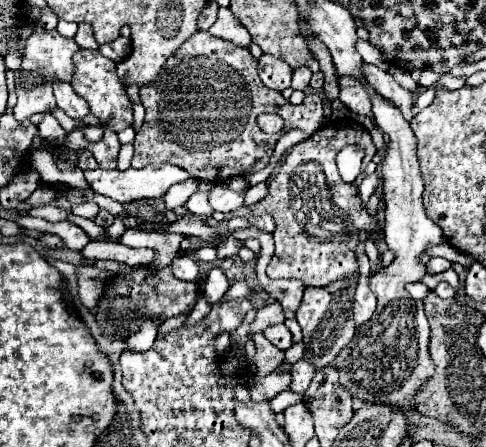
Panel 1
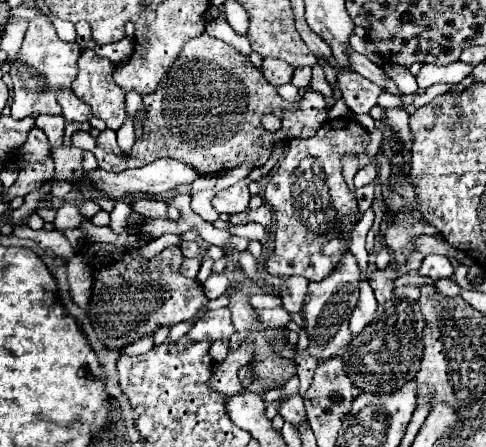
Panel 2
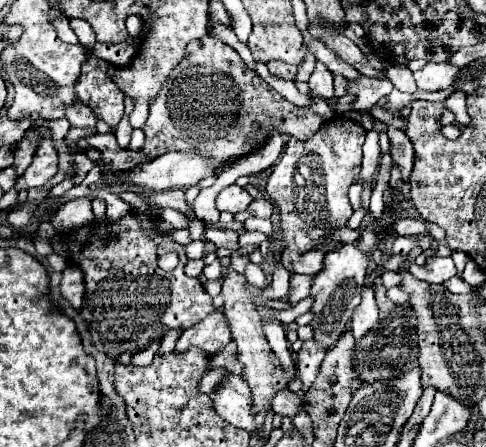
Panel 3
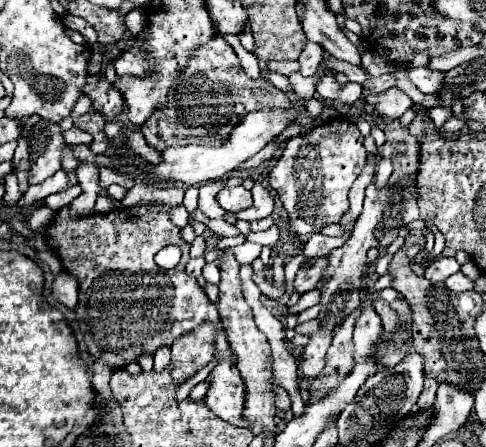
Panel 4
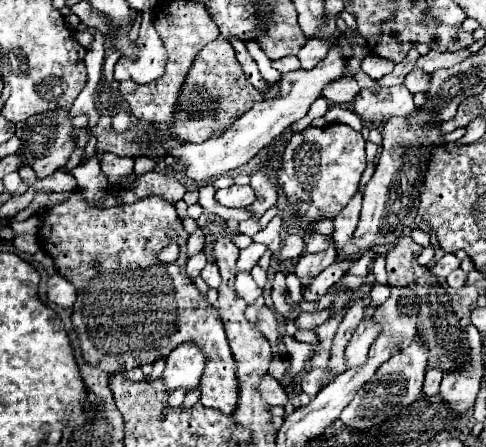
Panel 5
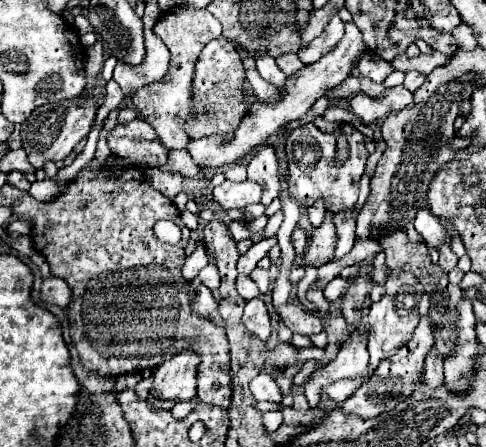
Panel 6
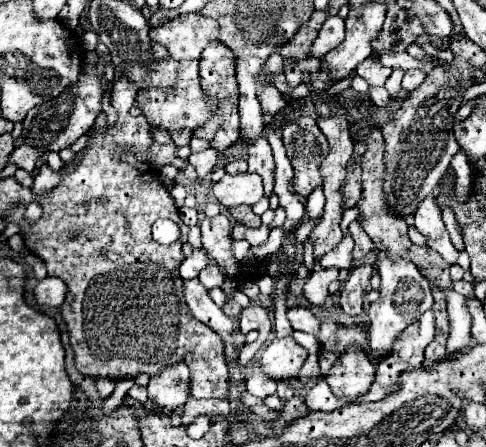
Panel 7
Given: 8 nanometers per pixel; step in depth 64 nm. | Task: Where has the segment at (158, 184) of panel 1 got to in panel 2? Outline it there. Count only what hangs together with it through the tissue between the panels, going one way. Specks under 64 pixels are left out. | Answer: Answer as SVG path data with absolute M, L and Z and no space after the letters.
M160 158L152 164L146 164L142 168L134 168L134 170L124 170L124 172L106 172L106 170L92 170L88 174L88 180L92 184L96 184L98 190L102 190L104 194L108 194L110 198L124 198L126 194L136 194L136 192L142 192L142 194L160 194L160 192L168 192L168 190L174 190L176 186L180 184L192 184L196 178L200 178L200 174L190 166L190 164L184 164L182 160L172 160L172 158Z

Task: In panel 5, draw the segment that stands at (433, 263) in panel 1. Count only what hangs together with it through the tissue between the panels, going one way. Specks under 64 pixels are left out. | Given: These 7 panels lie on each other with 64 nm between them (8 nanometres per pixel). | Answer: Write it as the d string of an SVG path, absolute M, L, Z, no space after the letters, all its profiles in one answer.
M444 254L438 262L436 262L436 266L432 268L432 272L436 274L436 276L442 276L442 278L446 278L452 270L456 270L460 266L460 260L454 256L454 254Z

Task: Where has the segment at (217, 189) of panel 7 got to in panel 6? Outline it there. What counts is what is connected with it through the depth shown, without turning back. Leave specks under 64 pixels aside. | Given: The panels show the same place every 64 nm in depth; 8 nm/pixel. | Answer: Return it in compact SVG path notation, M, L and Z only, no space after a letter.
M224 180L220 186L216 186L212 190L212 196L224 210L246 208L248 204L258 204L260 202L262 188L260 188L260 184L254 184L250 180L244 180L244 182Z

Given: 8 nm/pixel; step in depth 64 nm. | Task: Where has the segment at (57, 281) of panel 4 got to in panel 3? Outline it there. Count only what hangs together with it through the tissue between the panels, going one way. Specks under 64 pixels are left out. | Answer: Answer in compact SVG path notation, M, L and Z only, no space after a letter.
M72 266L72 268L66 268L62 272L62 282L60 282L60 294L64 296L64 300L70 302L72 308L80 308L82 306L82 296L84 296L84 278L82 278L82 272Z

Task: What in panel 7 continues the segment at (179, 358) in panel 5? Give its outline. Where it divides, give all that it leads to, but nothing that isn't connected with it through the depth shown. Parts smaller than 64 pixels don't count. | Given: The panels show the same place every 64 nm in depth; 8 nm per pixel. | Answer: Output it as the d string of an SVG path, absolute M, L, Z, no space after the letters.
M184 362L170 366L168 370L162 370L150 378L148 400L152 400L158 410L174 412L176 408L182 408L190 396L188 380L188 368Z

